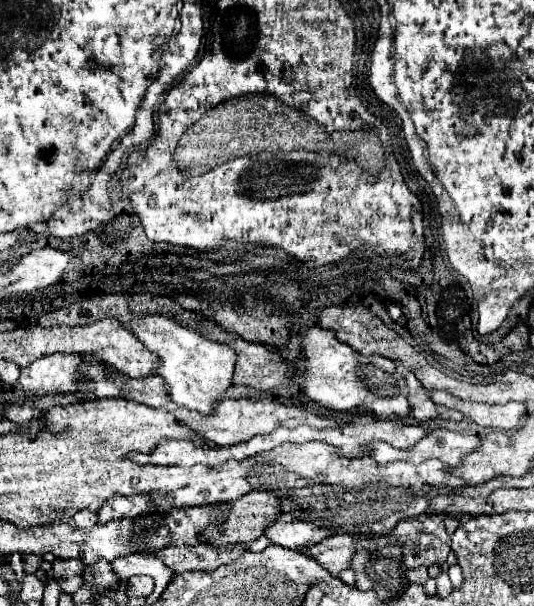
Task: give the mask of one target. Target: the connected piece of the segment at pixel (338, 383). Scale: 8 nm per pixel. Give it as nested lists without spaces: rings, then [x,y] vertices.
[[[312,327],[304,337],[304,353],[306,353],[306,397],[320,403],[322,407],[334,411],[352,411],[362,407],[364,411],[374,413],[376,417],[408,417],[408,387],[406,379],[398,373],[396,365],[380,355],[362,355],[350,345],[336,339],[332,329]]]

